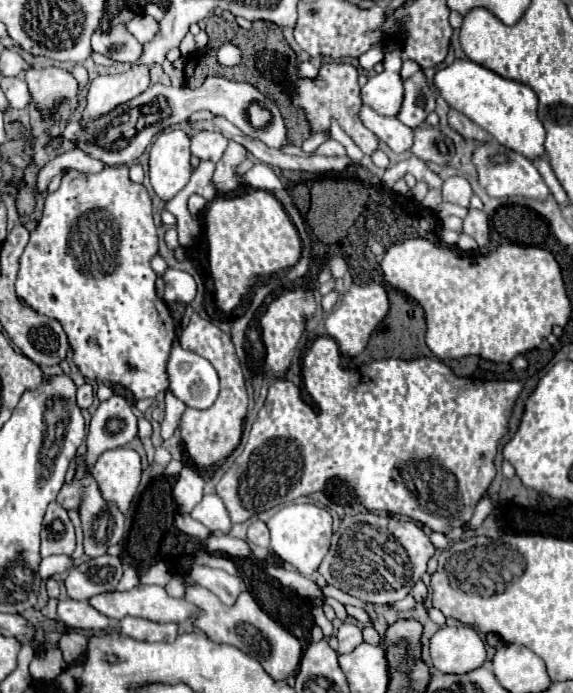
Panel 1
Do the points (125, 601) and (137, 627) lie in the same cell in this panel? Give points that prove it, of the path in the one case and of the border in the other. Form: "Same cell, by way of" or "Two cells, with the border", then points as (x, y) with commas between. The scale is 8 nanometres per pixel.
Two cells, with the border (119, 621), (127, 617), (138, 617), (145, 618), (146, 620), (152, 620), (152, 622), (173, 622), (181, 625)

